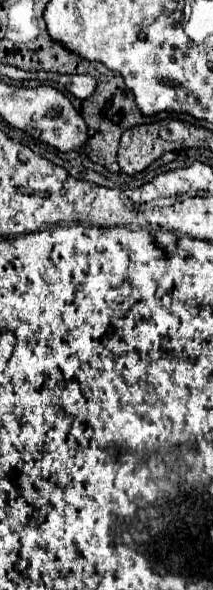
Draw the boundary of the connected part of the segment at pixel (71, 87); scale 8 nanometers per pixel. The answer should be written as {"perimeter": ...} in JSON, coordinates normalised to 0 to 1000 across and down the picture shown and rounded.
{"perimeter":[[[254,125],[254,139],[282,139],[357,166],[413,166],[451,149],[451,132],[413,125],[347,125],[347,129]]]}

